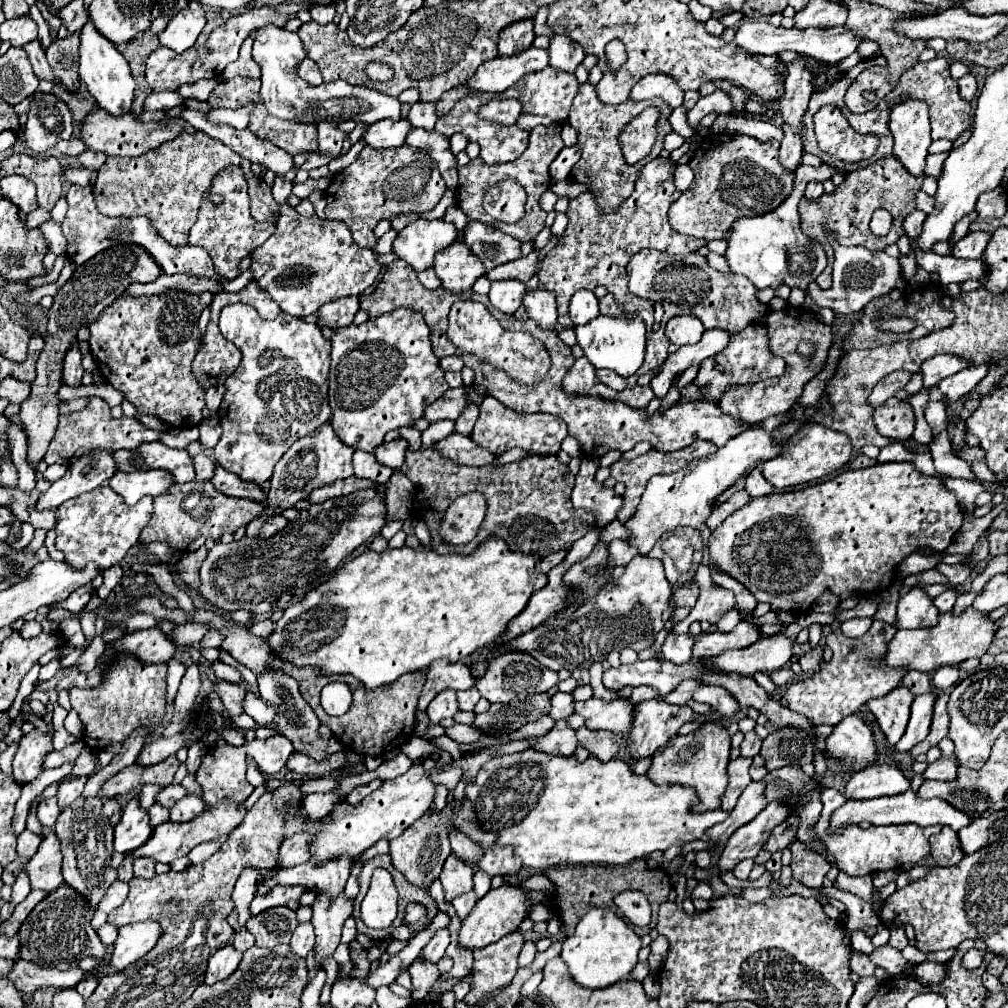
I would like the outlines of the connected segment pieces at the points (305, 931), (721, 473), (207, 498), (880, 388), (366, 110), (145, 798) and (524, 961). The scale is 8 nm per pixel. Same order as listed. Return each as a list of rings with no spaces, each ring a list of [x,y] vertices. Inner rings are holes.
[[[298,924],[298,928],[292,934],[290,940],[290,950],[294,950],[294,954],[298,954],[300,958],[306,958],[308,952],[314,948],[314,930],[312,924]]]
[[[794,406],[786,414],[776,414],[760,424],[750,426],[740,436],[730,438],[726,446],[718,448],[714,454],[706,458],[698,458],[678,472],[652,476],[642,494],[636,514],[628,522],[624,522],[626,530],[630,532],[630,536],[624,542],[636,548],[640,556],[646,556],[664,532],[670,532],[678,526],[698,526],[698,530],[702,530],[720,494],[724,494],[730,486],[734,486],[744,476],[748,476],[748,472],[754,470],[756,464],[772,460],[782,454],[788,442],[772,442],[774,440],[772,434],[774,430],[778,430],[778,426],[782,426],[782,422],[786,422],[786,418],[790,418],[790,414],[794,414]]]
[[[192,480],[186,484],[174,484],[168,494],[154,498],[154,514],[142,530],[142,542],[152,540],[166,542],[176,552],[194,552],[206,544],[208,538],[220,540],[222,534],[234,534],[238,528],[250,524],[262,514],[266,506],[262,502],[250,502],[246,498],[230,498],[220,494],[212,482]]]
[[[902,370],[888,374],[886,378],[882,378],[882,382],[878,382],[878,386],[874,386],[874,390],[870,392],[868,404],[870,404],[872,408],[882,406],[882,404],[884,404],[888,398],[896,396],[896,392],[904,390],[904,386],[908,384],[910,376],[912,376],[910,372],[902,372]]]
[[[264,26],[262,30],[256,30],[252,58],[254,62],[258,62],[262,70],[260,98],[266,110],[276,118],[306,122],[306,124],[320,124],[320,122],[338,124],[342,120],[356,120],[356,122],[362,120],[366,124],[372,124],[384,118],[398,120],[398,112],[400,112],[398,98],[384,96],[370,88],[352,86],[342,80],[320,84],[320,86],[310,86],[306,80],[302,80],[296,68],[306,58],[306,52],[296,32],[288,32],[278,26]]]
[[[144,784],[144,786],[142,786],[142,794],[140,794],[142,808],[148,810],[148,808],[156,802],[156,796],[158,796],[160,790],[162,790],[162,786],[158,786],[158,784]]]
[[[527,941],[522,947],[518,957],[519,967],[524,968],[524,966],[530,966],[534,960],[536,952],[536,944],[532,941]]]

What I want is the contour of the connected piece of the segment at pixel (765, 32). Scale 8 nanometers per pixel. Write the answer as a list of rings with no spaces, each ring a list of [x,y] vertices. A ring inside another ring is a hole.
[[[746,22],[744,26],[740,26],[736,30],[734,42],[750,54],[780,54],[784,50],[794,50],[794,52],[800,52],[806,56],[814,56],[826,64],[836,64],[838,60],[856,52],[860,38],[856,38],[850,30],[844,30],[844,26],[798,30],[798,28],[782,28],[782,26],[776,28],[768,22]]]

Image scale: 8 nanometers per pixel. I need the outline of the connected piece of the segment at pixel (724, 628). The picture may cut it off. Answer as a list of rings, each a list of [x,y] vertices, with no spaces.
[[[730,610],[728,614],[724,614],[724,616],[720,618],[720,622],[718,622],[716,626],[718,626],[720,632],[732,632],[738,624],[740,624],[740,614],[738,614],[736,610]]]

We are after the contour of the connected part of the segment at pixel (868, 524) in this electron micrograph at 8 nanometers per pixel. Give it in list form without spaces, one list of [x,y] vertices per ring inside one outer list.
[[[888,462],[888,464],[876,464],[872,468],[864,468],[864,470],[848,470],[844,474],[838,474],[832,480],[808,486],[804,490],[798,492],[786,492],[786,494],[770,494],[770,496],[760,496],[760,498],[752,498],[750,504],[746,504],[744,508],[736,510],[734,514],[730,514],[716,530],[712,530],[710,538],[708,538],[708,552],[710,552],[710,568],[716,568],[720,572],[728,572],[732,578],[736,578],[738,582],[744,582],[744,586],[754,594],[754,598],[758,602],[768,602],[772,606],[774,612],[798,612],[806,614],[812,604],[824,594],[824,592],[832,592],[836,596],[844,594],[844,592],[852,592],[852,590],[862,590],[862,592],[882,592],[890,586],[892,578],[894,578],[894,570],[896,566],[910,556],[912,552],[916,552],[920,546],[930,546],[936,552],[944,552],[948,548],[948,544],[952,542],[954,534],[960,530],[962,526],[962,510],[960,504],[956,500],[956,496],[946,490],[942,486],[942,482],[938,478],[926,476],[922,472],[918,472],[912,464],[908,462]]]

